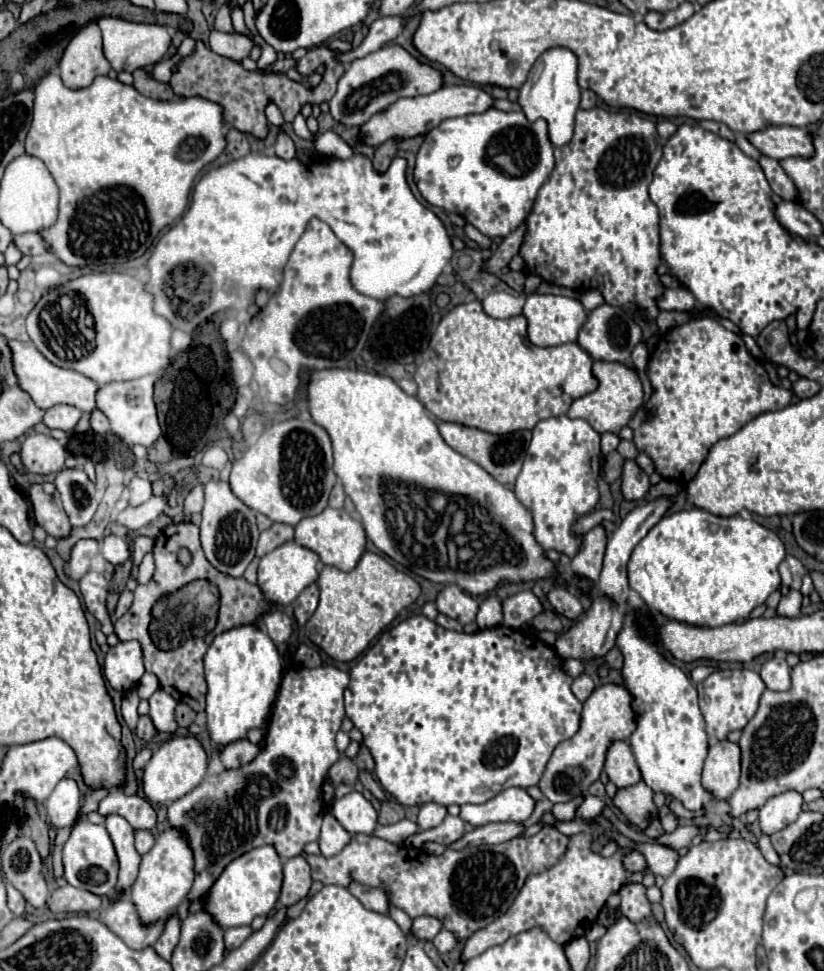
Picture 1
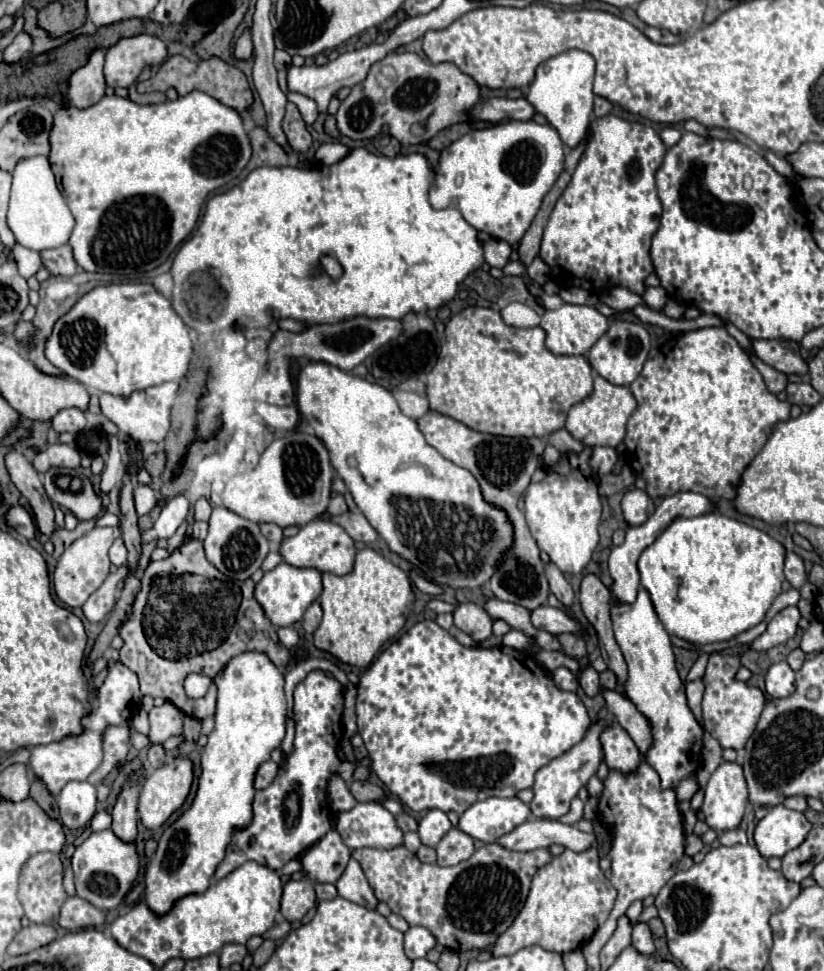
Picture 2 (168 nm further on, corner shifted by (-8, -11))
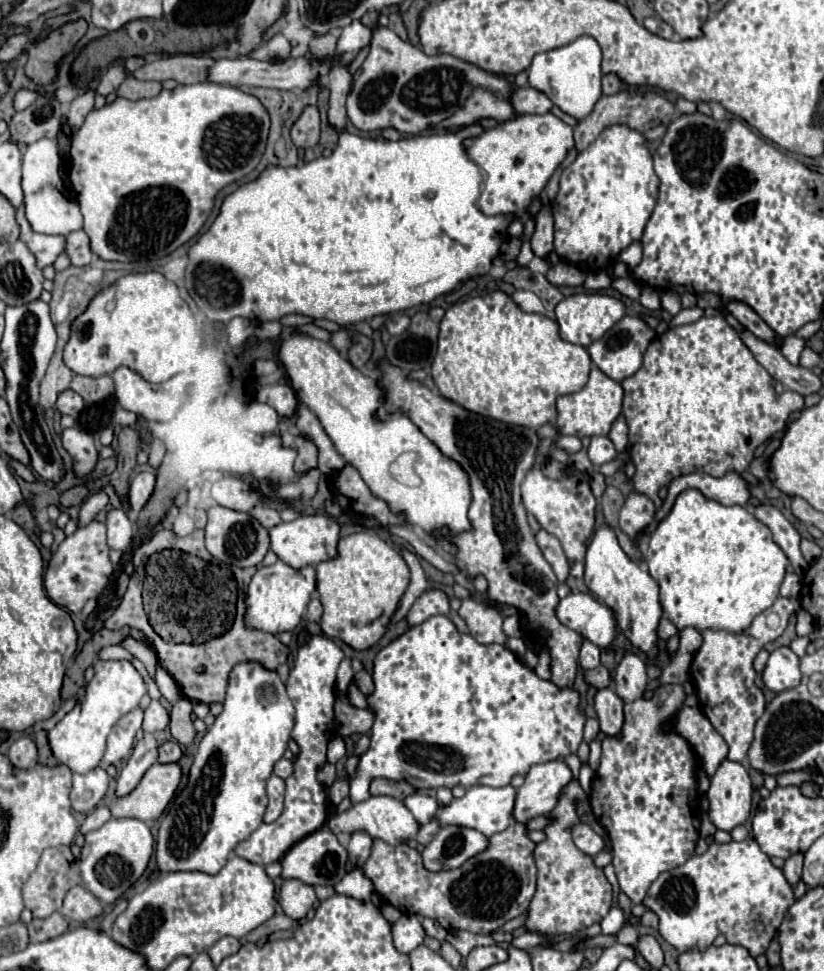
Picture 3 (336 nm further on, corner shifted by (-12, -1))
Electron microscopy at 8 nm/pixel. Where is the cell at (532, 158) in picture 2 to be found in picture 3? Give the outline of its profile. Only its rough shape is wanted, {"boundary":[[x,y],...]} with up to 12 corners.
{"boundary":[[552,113],[464,145],[486,173],[478,207],[524,217],[574,147]]}

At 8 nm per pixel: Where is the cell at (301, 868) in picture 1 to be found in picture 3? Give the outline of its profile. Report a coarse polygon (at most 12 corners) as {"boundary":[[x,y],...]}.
{"boundary":[[284,881],[280,905],[290,919],[304,919],[316,903],[314,889]]}

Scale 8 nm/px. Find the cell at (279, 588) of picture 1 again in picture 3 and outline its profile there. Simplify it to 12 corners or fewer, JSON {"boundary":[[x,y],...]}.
{"boundary":[[260,567],[246,627],[292,631],[316,591],[314,567]]}

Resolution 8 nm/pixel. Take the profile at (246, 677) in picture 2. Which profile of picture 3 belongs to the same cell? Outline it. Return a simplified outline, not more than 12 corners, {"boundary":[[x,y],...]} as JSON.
{"boundary":[[236,665],[160,823],[160,871],[218,873],[262,823],[294,705]]}

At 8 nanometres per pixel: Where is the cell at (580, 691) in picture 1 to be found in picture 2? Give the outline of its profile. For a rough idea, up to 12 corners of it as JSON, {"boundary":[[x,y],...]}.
{"boundary":[[586,667],[580,673],[580,687],[588,697],[600,693],[598,671]]}

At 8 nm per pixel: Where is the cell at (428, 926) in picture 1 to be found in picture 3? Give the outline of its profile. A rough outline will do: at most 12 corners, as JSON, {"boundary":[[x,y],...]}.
{"boundary":[[402,915],[392,925],[400,953],[422,945],[426,933],[416,915]]}

